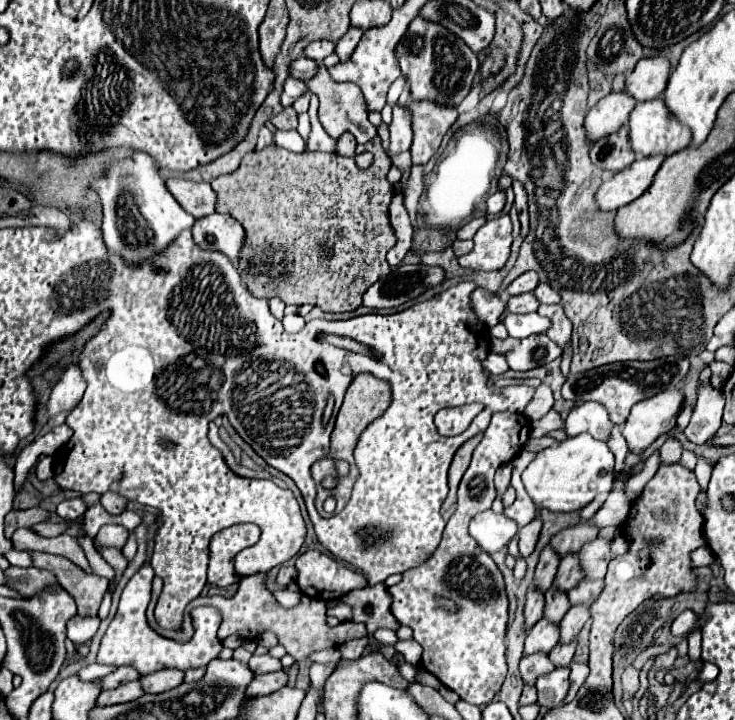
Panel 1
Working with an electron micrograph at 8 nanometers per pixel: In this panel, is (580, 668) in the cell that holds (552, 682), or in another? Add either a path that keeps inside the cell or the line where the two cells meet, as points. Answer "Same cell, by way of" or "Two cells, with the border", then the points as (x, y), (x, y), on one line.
Two cells, with the border (562, 706), (563, 699), (567, 696), (567, 693), (569, 692), (570, 666)

